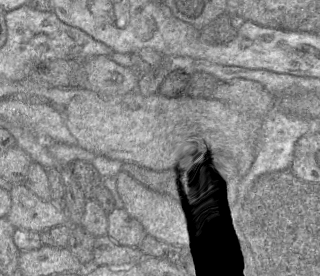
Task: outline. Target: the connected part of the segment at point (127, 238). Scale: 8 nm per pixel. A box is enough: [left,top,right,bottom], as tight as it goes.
[107,208,147,247]

